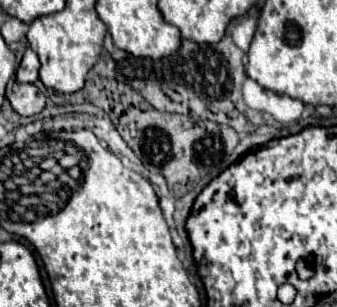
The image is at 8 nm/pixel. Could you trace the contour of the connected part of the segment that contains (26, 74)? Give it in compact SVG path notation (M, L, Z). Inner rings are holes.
M27 47L23 61L17 69L17 81L19 83L35 83L37 79L39 79L39 57L31 47Z

